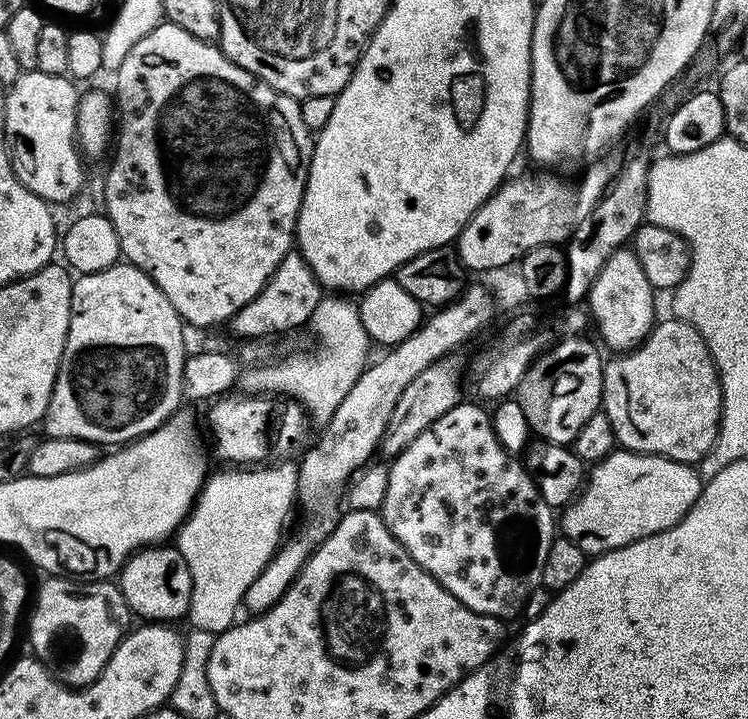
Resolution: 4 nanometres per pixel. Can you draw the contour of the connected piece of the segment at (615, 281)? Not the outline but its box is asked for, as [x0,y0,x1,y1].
[586,246,658,354]

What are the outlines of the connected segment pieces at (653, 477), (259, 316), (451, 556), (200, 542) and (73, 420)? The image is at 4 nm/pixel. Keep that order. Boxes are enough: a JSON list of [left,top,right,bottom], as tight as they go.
[[562,450,702,554],[230,250,326,341],[378,402,558,618],[174,462,294,634],[42,262,186,446]]

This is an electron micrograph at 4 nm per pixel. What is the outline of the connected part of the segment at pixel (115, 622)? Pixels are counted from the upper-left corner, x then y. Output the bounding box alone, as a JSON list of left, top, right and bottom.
[28,578,127,688]

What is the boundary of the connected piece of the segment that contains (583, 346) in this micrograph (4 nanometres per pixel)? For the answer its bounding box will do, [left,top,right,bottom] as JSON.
[518,338,604,445]

